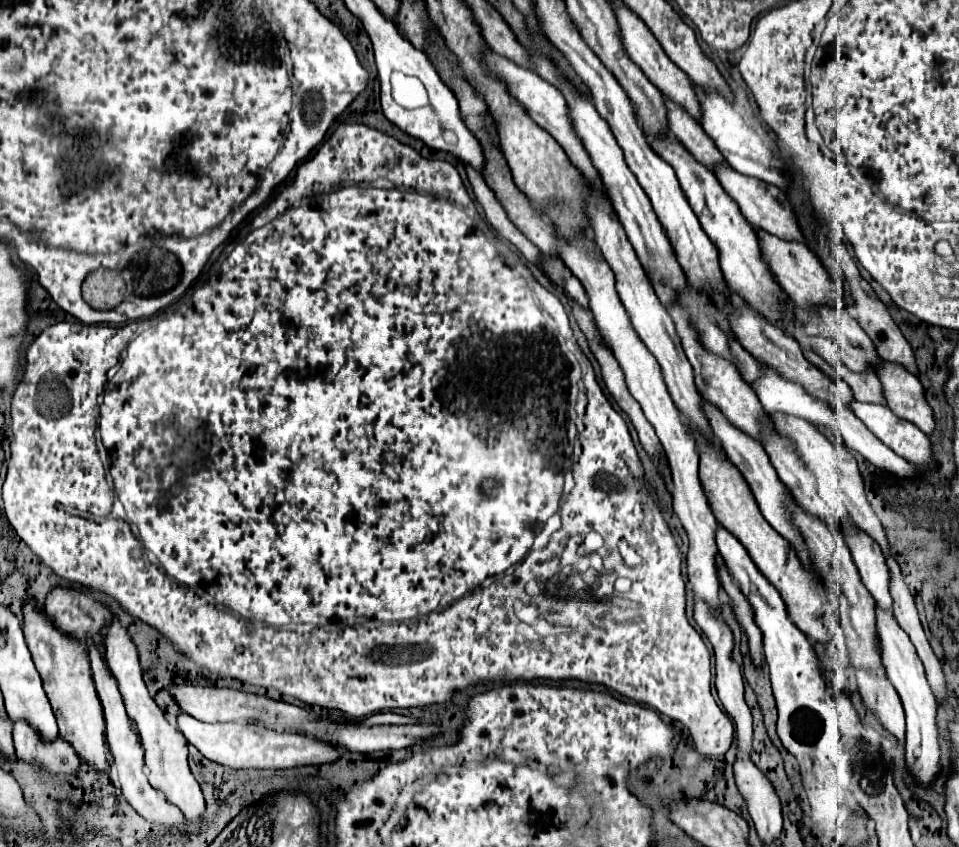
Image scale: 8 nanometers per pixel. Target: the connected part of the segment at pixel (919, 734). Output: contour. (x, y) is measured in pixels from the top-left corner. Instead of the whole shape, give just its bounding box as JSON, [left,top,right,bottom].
[876,607,940,787]

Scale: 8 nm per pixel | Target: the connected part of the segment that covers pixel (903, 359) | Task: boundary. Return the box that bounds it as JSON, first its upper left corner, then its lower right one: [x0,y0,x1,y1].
[842,259,918,377]

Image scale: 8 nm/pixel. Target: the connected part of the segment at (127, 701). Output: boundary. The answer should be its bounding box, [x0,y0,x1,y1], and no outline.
[102,617,206,819]

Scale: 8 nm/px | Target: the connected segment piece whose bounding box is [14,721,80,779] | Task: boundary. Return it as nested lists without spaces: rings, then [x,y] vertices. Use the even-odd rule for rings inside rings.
[[[24,721],[14,723],[14,747],[20,761],[42,765],[58,779],[76,773],[80,765],[74,747],[66,739],[58,735],[54,741],[44,743],[40,733]]]

